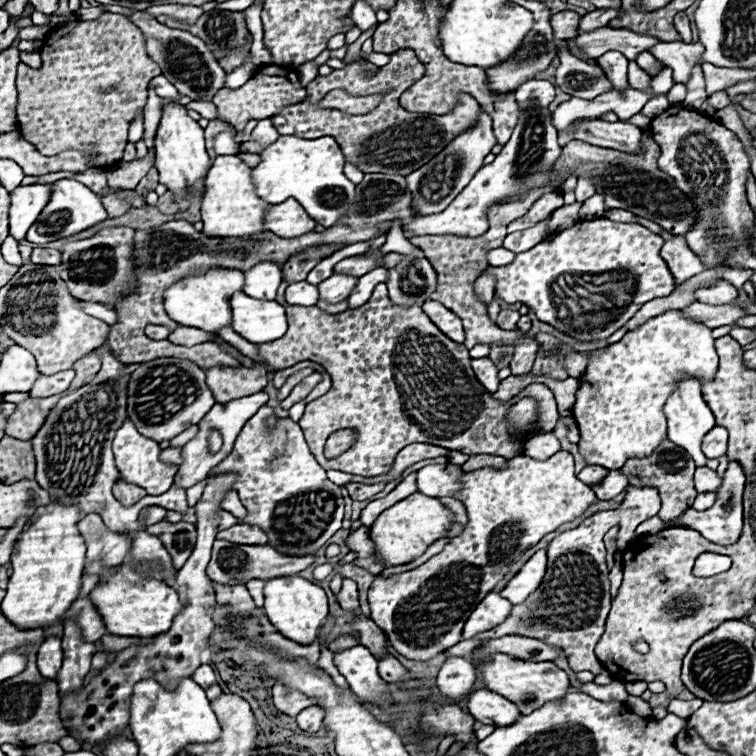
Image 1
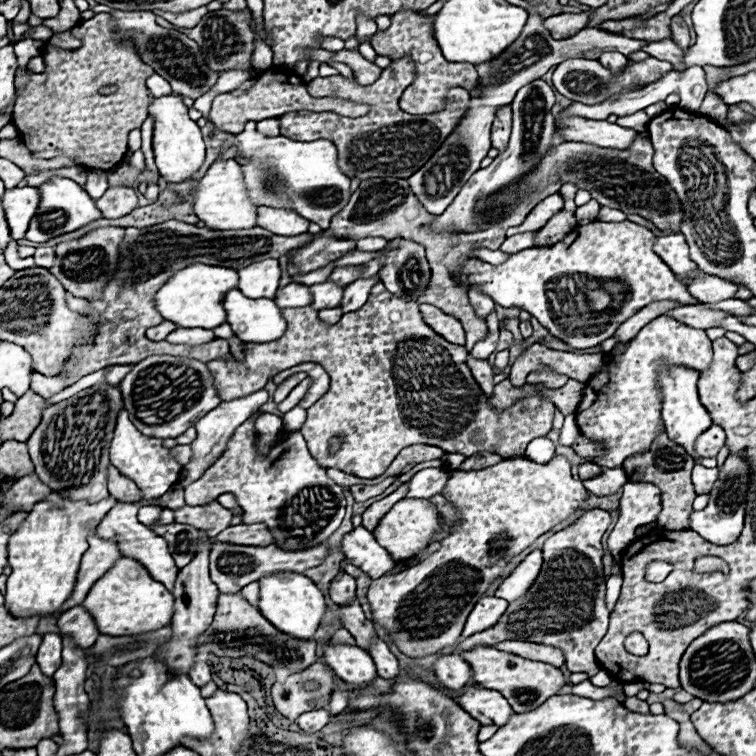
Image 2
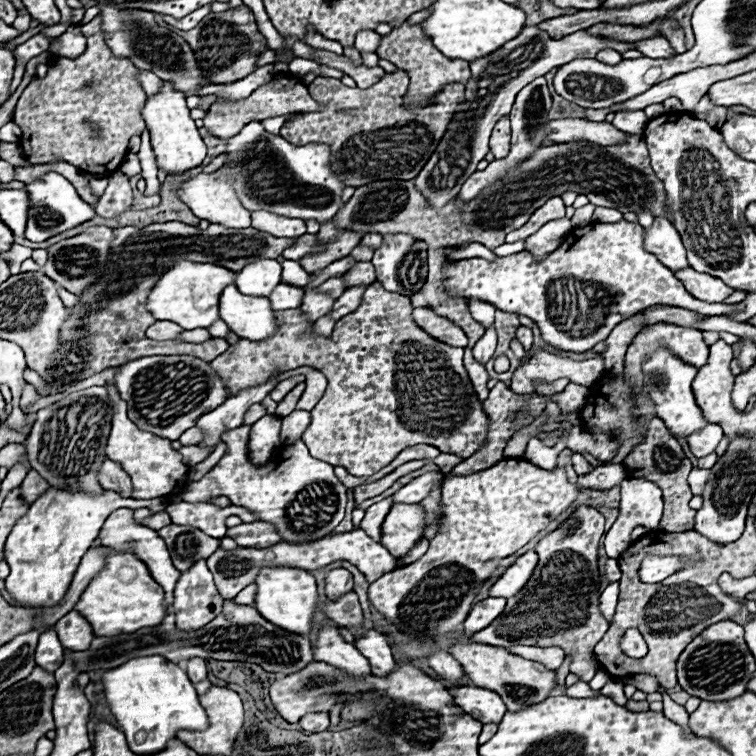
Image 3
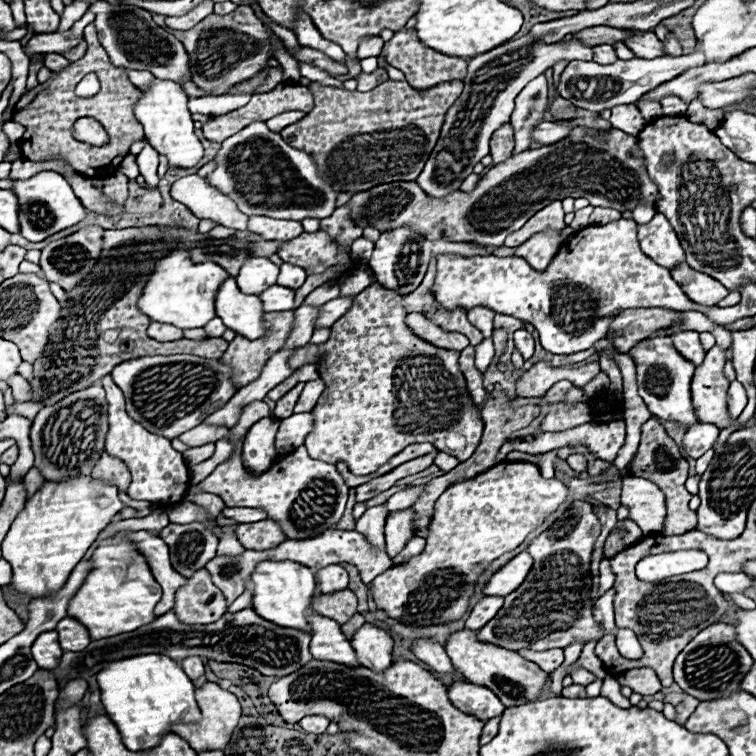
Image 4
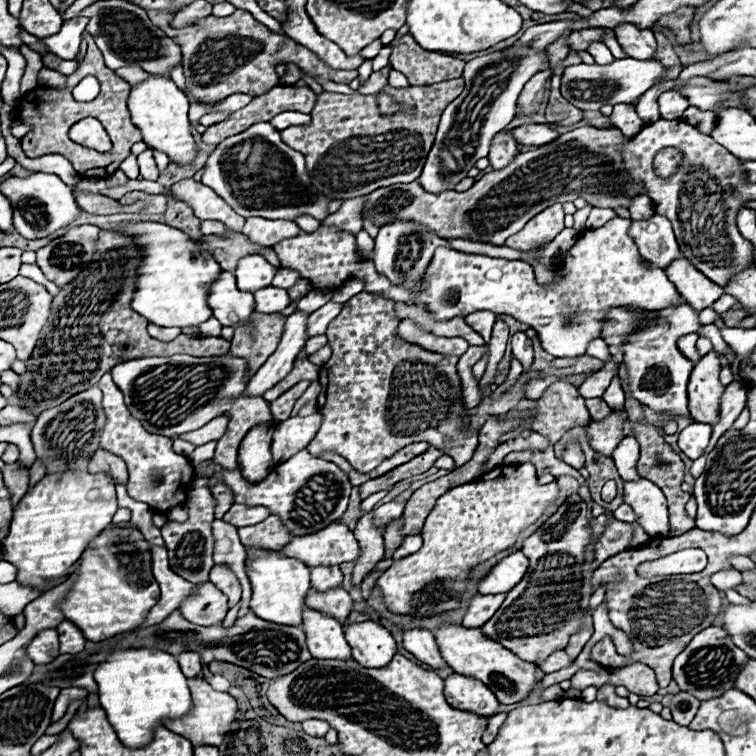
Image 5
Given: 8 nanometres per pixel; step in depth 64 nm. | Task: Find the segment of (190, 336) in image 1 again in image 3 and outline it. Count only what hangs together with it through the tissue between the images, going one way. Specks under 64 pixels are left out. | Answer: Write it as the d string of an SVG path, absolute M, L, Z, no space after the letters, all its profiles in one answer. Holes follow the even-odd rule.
M206 328L184 330L184 332L180 334L180 340L184 340L184 342L204 342L204 340L208 340L208 338L210 338L210 334L208 334Z

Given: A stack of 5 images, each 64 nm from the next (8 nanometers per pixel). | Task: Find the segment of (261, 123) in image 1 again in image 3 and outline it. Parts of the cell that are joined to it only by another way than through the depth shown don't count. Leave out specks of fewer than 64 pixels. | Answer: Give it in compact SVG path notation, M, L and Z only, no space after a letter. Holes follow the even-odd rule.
M284 114L284 116L274 116L274 118L268 118L262 122L262 126L266 130L270 130L270 134L278 134L278 130L284 126L286 120L290 120L294 114Z

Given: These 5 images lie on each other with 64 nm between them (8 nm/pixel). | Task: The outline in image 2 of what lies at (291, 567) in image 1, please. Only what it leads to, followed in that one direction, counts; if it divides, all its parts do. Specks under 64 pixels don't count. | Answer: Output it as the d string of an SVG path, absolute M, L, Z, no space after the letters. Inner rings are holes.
M216 542L212 552L210 552L210 576L222 594L236 594L246 584L256 582L262 574L274 574L276 570L304 572L308 568L320 566L330 552L332 552L332 548L328 548L326 542L312 546L312 548L306 548L306 550L284 550L284 548L278 548L276 544L258 548L258 546L240 546L240 544Z

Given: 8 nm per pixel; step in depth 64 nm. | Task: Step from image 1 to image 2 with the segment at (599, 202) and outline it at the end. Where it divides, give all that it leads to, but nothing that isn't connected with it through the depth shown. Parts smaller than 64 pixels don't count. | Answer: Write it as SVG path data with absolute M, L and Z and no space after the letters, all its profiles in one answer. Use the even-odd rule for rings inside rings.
M590 200L588 204L584 204L584 206L576 208L576 222L578 222L578 224L586 224L586 222L592 222L592 220L596 220L596 214L598 214L598 210L600 210L598 202Z

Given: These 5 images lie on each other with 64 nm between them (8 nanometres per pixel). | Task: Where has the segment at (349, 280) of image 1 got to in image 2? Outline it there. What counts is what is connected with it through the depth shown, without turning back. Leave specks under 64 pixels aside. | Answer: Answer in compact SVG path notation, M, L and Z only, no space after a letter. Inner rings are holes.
M330 282L314 284L314 286L310 286L310 294L314 298L314 304L310 304L310 306L318 312L322 308L336 308L342 300L342 290L344 290L344 286L336 286Z

